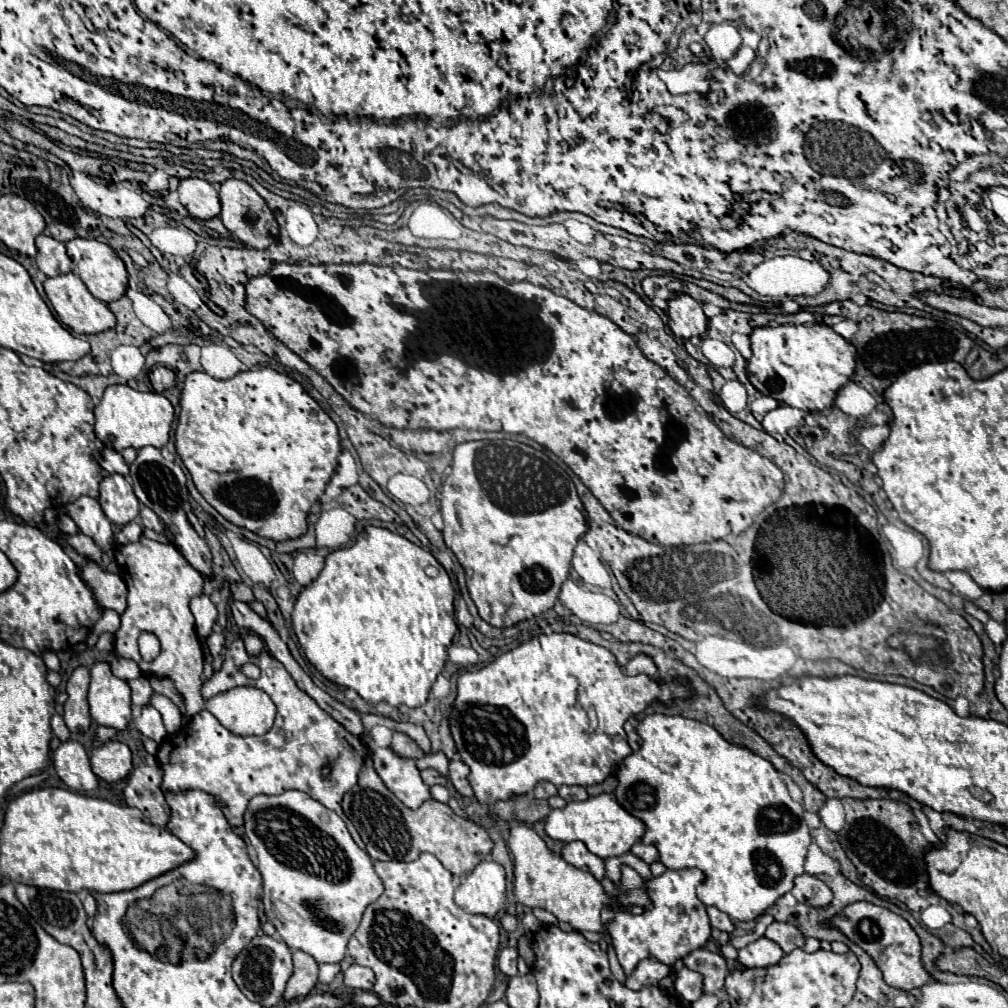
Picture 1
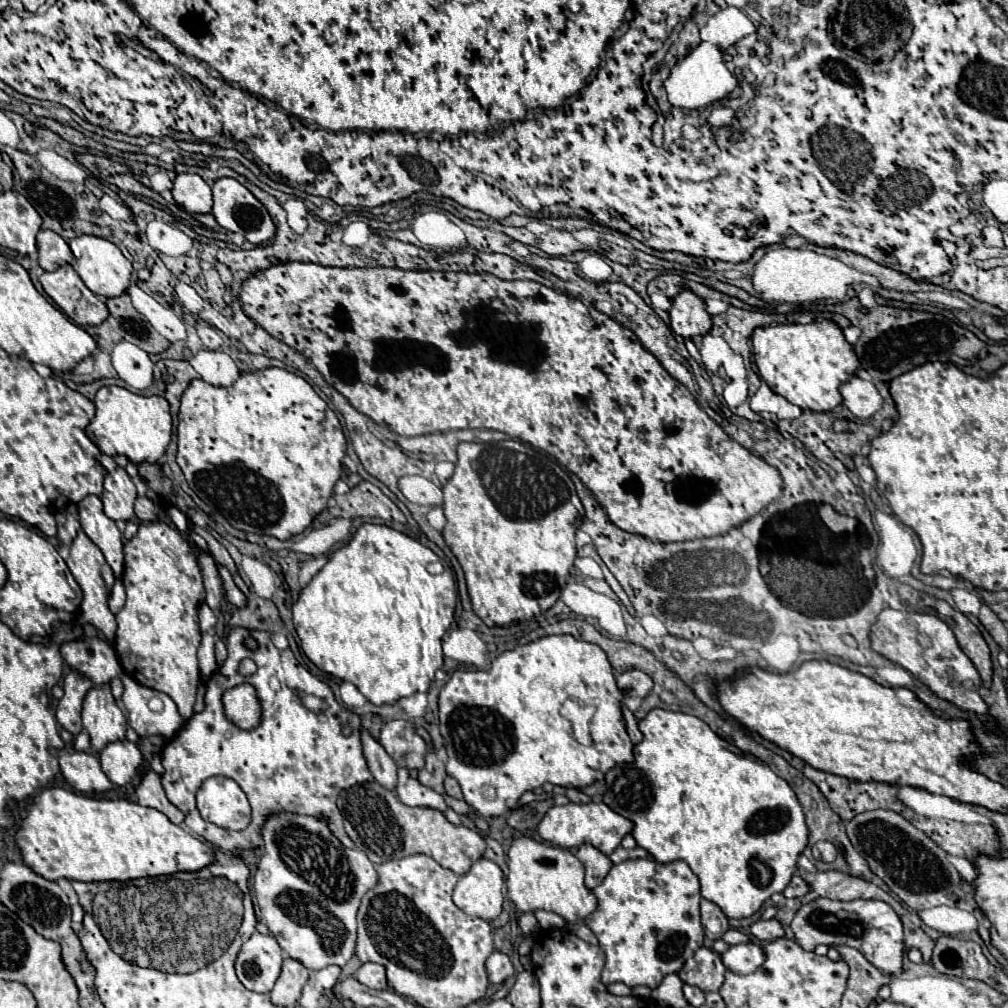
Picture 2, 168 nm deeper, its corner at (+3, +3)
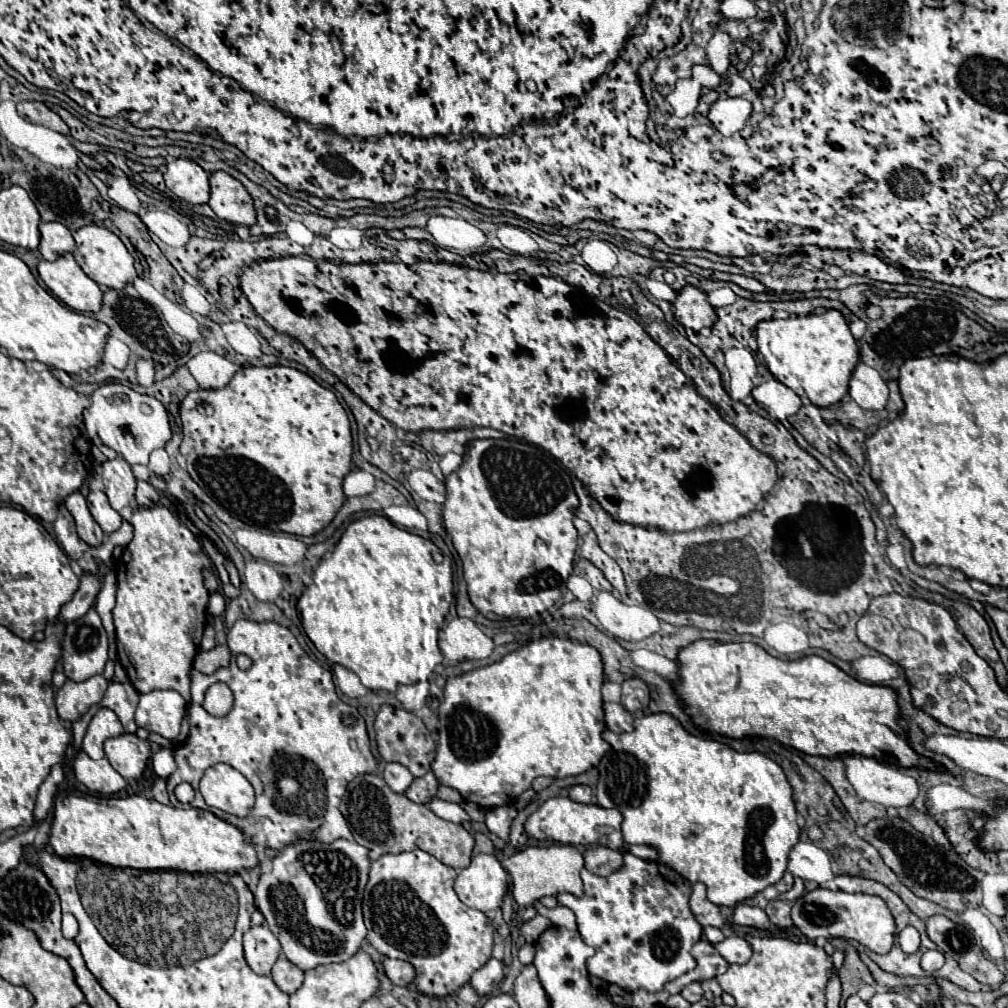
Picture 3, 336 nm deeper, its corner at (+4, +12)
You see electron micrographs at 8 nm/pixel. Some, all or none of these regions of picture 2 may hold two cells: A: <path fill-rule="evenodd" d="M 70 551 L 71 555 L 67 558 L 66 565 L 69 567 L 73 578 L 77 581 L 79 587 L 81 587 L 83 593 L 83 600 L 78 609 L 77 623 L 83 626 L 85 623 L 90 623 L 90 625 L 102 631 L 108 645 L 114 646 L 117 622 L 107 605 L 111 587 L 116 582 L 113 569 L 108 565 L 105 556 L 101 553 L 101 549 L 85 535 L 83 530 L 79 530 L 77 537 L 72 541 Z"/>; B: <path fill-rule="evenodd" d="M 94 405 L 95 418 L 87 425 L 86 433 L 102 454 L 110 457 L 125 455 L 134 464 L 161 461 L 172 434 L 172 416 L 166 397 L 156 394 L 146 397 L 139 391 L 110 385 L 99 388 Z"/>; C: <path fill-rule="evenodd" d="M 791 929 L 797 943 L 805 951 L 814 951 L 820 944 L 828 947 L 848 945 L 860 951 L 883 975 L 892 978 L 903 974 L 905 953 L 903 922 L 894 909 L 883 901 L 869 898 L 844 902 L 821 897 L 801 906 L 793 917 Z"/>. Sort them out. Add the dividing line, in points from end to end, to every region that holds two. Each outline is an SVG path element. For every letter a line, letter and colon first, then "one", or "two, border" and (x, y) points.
A: one
B: one
C: one

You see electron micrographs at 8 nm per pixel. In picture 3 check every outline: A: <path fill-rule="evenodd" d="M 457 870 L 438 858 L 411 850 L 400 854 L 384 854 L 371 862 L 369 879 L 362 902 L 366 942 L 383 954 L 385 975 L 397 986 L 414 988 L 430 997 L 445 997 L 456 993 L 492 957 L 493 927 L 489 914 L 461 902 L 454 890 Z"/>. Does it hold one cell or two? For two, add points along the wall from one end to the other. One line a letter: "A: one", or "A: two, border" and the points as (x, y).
A: two, border (383, 957), (387, 956), (407, 961), (415, 970), (413, 985)

